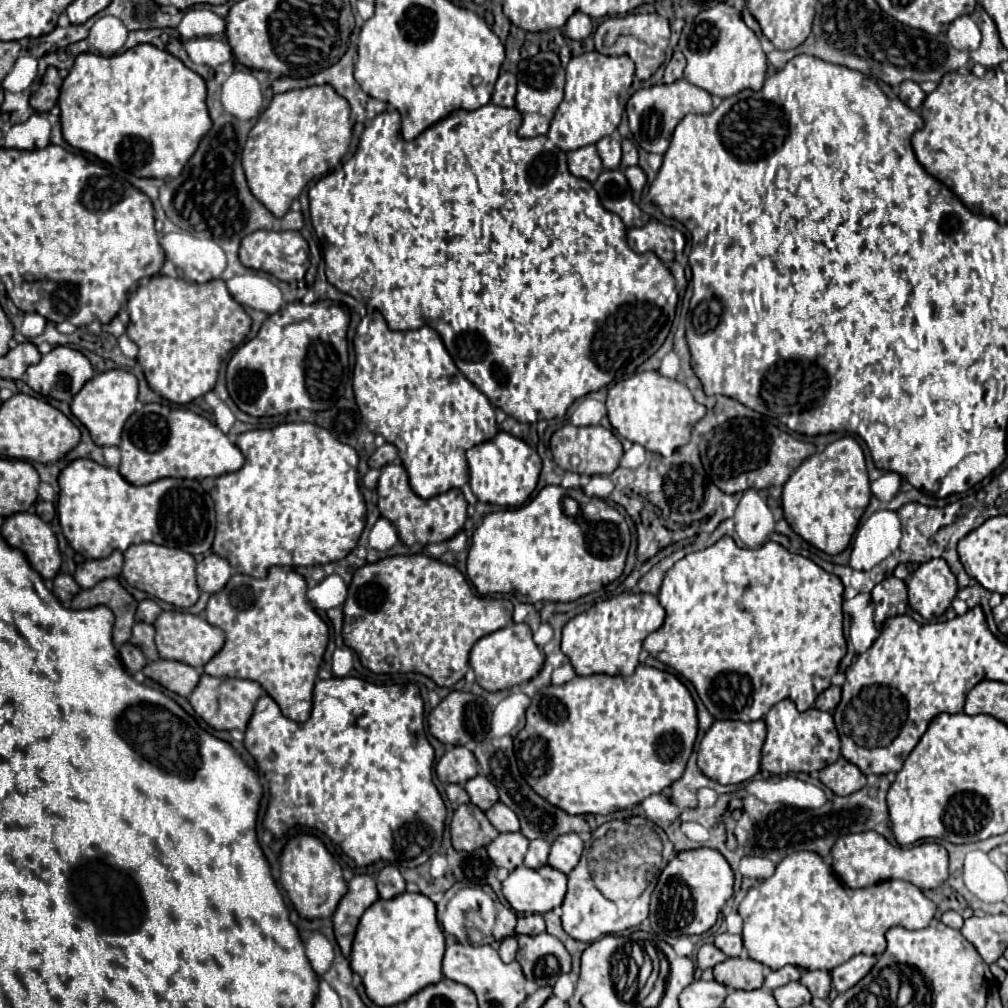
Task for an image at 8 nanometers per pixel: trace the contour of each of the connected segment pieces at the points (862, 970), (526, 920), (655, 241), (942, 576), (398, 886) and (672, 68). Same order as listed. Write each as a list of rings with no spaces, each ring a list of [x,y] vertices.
[[[858,954],[858,956],[850,958],[848,962],[840,964],[838,968],[834,968],[832,970],[832,984],[834,984],[836,992],[846,992],[854,984],[858,984],[872,970],[874,964],[876,964],[876,956]]]
[[[528,914],[528,916],[520,916],[518,918],[518,926],[516,926],[518,934],[526,934],[526,936],[536,936],[546,932],[546,924],[544,918],[540,914]]]
[[[650,220],[642,228],[628,230],[628,244],[634,252],[654,252],[664,264],[672,262],[684,250],[684,235],[672,226]]]
[[[942,558],[920,564],[908,578],[906,586],[908,606],[926,620],[942,616],[958,592],[956,576]]]
[[[384,866],[376,876],[376,884],[382,900],[390,900],[406,892],[406,882],[396,866]]]
[[[674,50],[674,56],[672,56],[672,60],[668,62],[668,66],[666,66],[666,70],[664,70],[664,80],[662,80],[662,82],[664,82],[664,84],[672,84],[672,82],[680,80],[684,68],[686,68],[686,58],[684,58],[684,54],[682,54],[680,50]]]

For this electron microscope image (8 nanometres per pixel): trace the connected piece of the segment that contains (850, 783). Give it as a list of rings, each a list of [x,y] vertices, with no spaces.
[[[838,758],[834,764],[820,770],[820,782],[836,796],[848,796],[866,786],[866,776],[858,770],[858,766]]]

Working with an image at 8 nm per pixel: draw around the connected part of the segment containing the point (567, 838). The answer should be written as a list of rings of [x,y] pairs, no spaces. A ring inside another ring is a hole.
[[[564,834],[564,836],[558,836],[552,844],[552,850],[550,850],[550,858],[548,858],[548,864],[564,874],[570,874],[570,870],[578,864],[580,860],[580,854],[582,854],[582,840],[578,834]]]

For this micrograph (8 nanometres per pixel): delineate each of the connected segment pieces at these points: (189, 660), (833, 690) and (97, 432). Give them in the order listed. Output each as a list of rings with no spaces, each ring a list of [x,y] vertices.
[[[162,612],[158,616],[158,622],[154,622],[156,628],[156,648],[160,658],[164,660],[178,660],[186,662],[188,666],[202,668],[222,646],[224,646],[224,634],[216,626],[210,626],[204,618],[184,612]]]
[[[830,686],[826,692],[822,692],[818,698],[816,698],[816,708],[818,710],[824,710],[824,712],[832,712],[834,706],[840,702],[840,688],[838,686]]]
[[[108,370],[96,374],[94,378],[90,378],[90,382],[86,382],[86,386],[74,396],[70,410],[88,428],[92,442],[96,446],[118,446],[124,422],[136,408],[136,398],[138,398],[138,380],[134,378],[134,374],[126,370]]]

